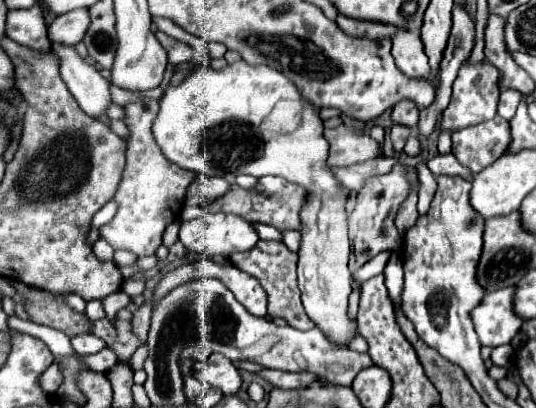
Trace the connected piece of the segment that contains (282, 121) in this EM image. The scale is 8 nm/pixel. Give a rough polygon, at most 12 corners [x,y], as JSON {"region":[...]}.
{"region":[[195,67],[160,100],[162,154],[308,190],[298,284],[348,346],[348,194],[320,108],[282,72]]}

